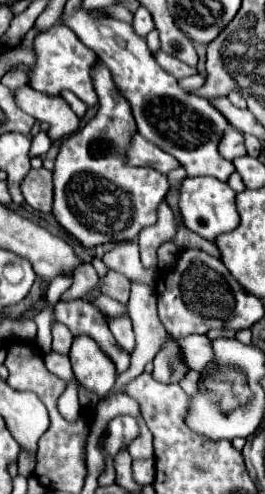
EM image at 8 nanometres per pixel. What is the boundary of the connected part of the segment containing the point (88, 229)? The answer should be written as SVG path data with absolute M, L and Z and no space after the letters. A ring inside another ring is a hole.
M100 61L92 71L100 99L98 113L76 133L62 139L52 171L56 221L84 247L102 243L132 241L138 233L156 223L156 207L166 197L170 183L156 169L126 165L126 149L136 133L132 109L112 83L112 75Z

